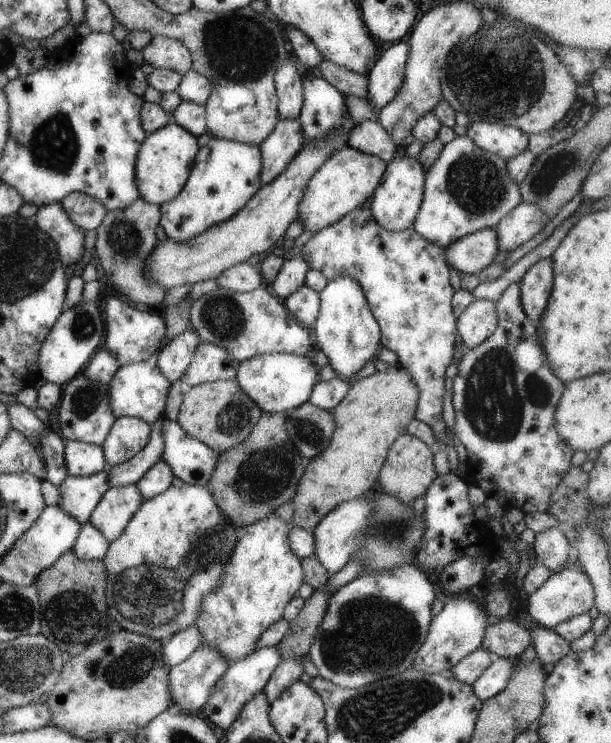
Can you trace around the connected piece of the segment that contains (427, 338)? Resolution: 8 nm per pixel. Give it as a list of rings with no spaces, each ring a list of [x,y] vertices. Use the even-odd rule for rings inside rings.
[[[368,205],[356,208],[342,216],[336,223],[316,233],[301,248],[301,256],[312,268],[321,270],[324,277],[333,279],[336,275],[351,275],[361,285],[368,300],[372,315],[381,331],[381,344],[398,355],[420,392],[415,418],[428,425],[447,448],[447,426],[443,418],[443,397],[445,395],[445,373],[453,362],[457,334],[457,318],[453,314],[451,299],[455,294],[450,283],[449,267],[443,252],[427,242],[412,227],[391,232],[380,227]]]

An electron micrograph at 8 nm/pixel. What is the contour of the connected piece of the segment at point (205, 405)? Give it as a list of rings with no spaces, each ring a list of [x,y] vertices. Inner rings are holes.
[[[235,379],[204,382],[186,388],[184,393],[177,422],[189,436],[200,440],[218,454],[243,442],[262,415],[262,410],[241,391]]]

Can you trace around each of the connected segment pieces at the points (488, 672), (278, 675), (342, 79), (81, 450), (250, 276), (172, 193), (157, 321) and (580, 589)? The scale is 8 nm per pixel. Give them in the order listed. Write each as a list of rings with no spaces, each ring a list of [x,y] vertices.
[[[512,657],[494,658],[492,661],[493,663],[485,668],[482,676],[472,684],[474,694],[483,701],[496,696],[510,682],[516,666]]]
[[[304,656],[290,658],[290,660],[282,659],[282,662],[276,666],[276,670],[272,672],[268,684],[263,688],[268,704],[274,702],[280,693],[294,682],[298,681],[304,672]]]
[[[324,60],[317,74],[322,76],[334,89],[343,96],[354,96],[358,99],[368,99],[369,76],[350,71],[331,61]]]
[[[83,441],[66,442],[65,462],[69,475],[76,477],[91,476],[107,466],[103,446]]]
[[[243,261],[225,269],[217,277],[217,284],[224,289],[238,293],[246,293],[265,284],[263,275],[258,267],[249,261]]]
[[[175,122],[148,135],[136,158],[136,181],[141,198],[156,205],[173,200],[186,185],[200,148],[198,138]]]
[[[112,296],[106,304],[106,317],[106,349],[117,357],[121,366],[154,358],[156,351],[160,350],[167,323],[152,309],[133,306],[120,297]]]
[[[572,568],[562,569],[560,572],[552,573],[550,580],[547,580],[540,588],[529,595],[527,600],[527,611],[530,616],[549,629],[558,626],[573,616],[588,613],[590,608],[595,606],[595,592],[591,578],[582,572]]]

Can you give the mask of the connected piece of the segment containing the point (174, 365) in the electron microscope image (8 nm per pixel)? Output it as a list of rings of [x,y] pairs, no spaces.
[[[191,326],[161,349],[155,362],[171,383],[175,383],[184,375],[201,343],[199,333]]]

